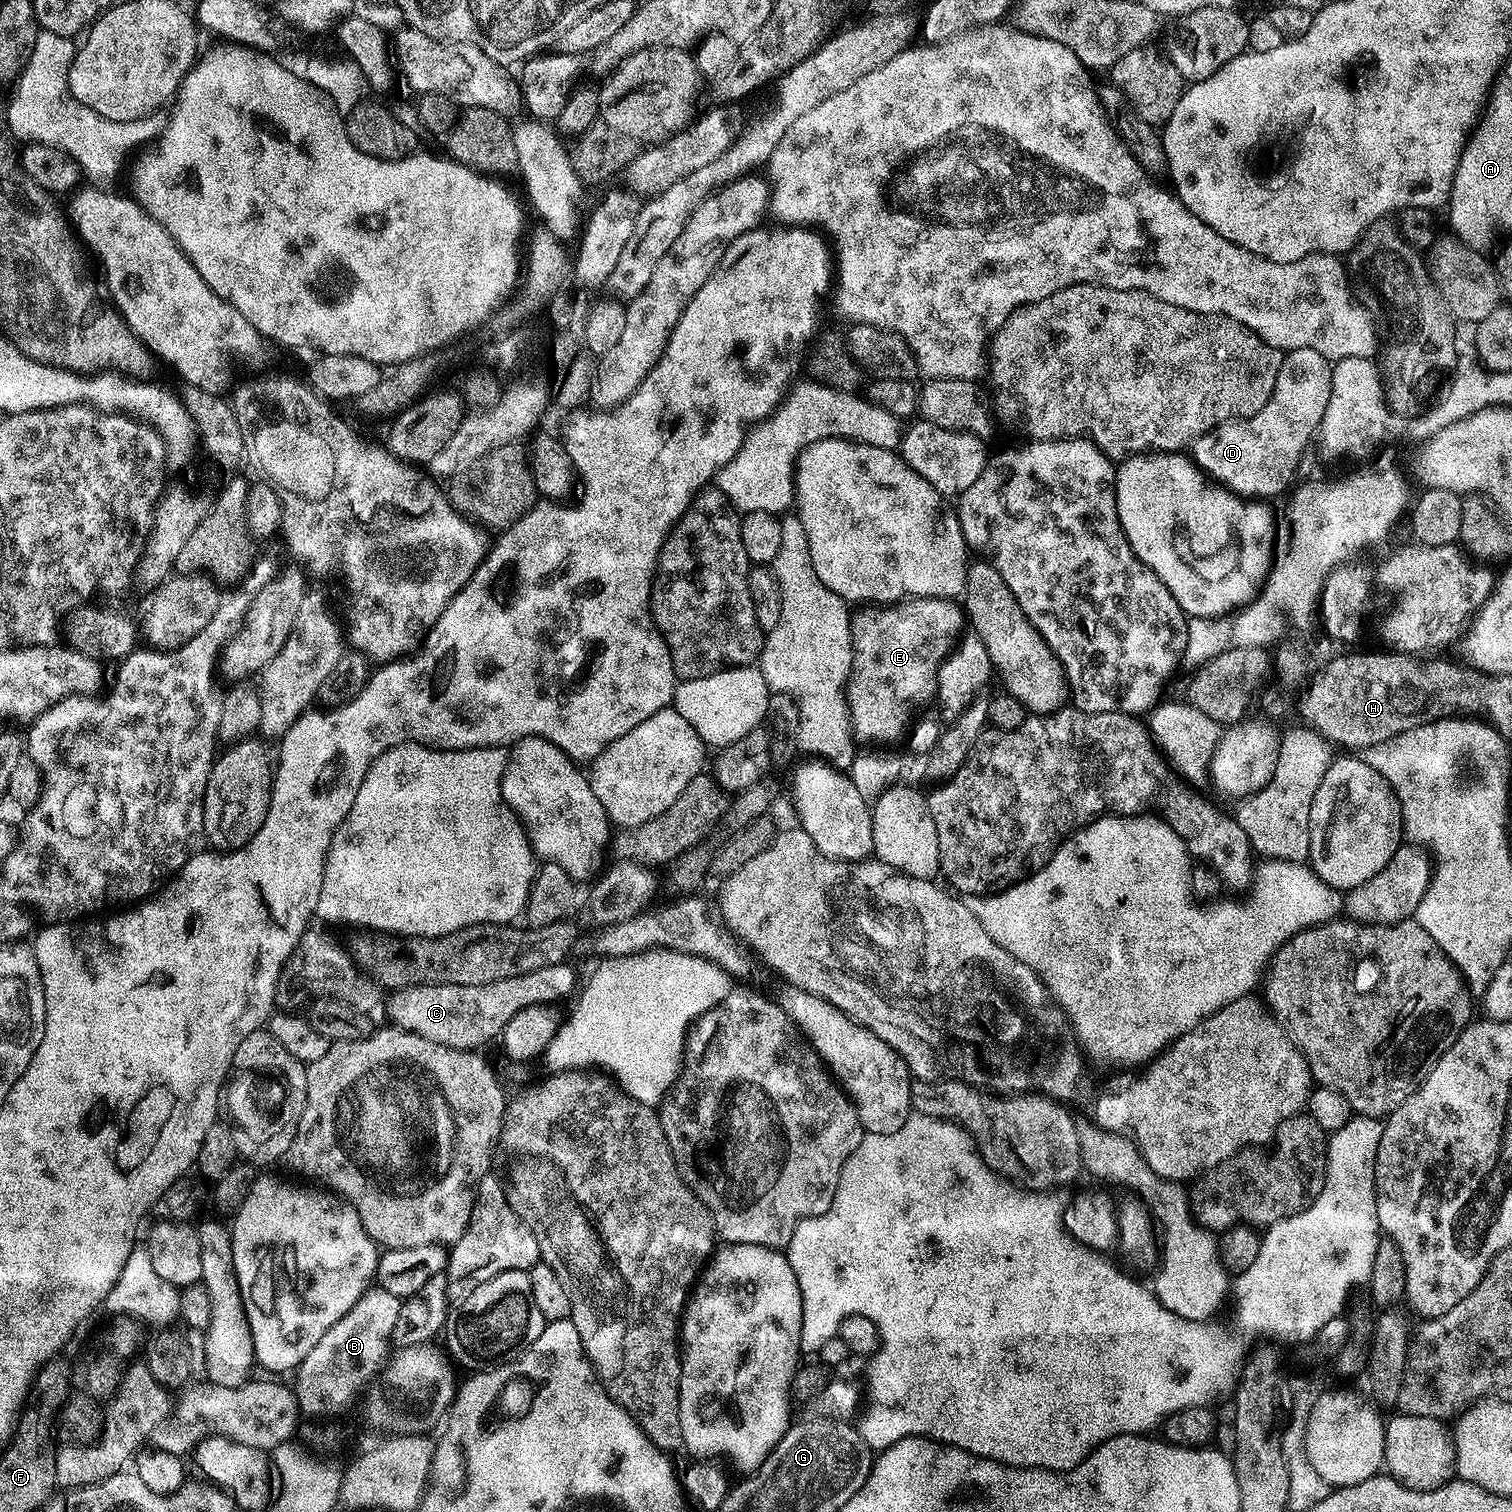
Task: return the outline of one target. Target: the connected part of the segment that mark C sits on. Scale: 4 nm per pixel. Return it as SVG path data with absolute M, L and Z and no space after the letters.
M571 963L555 964L531 971L518 978L499 979L486 986L454 986L453 984L420 985L417 988L397 989L391 993L386 1002L386 1014L393 1025L406 1032L414 1032L422 1038L439 1045L448 1045L451 1049L475 1051L490 1040L495 1041L504 1031L506 1022L520 1009L538 1004L556 1004L558 1000L571 999L577 991L580 978L577 978Z

